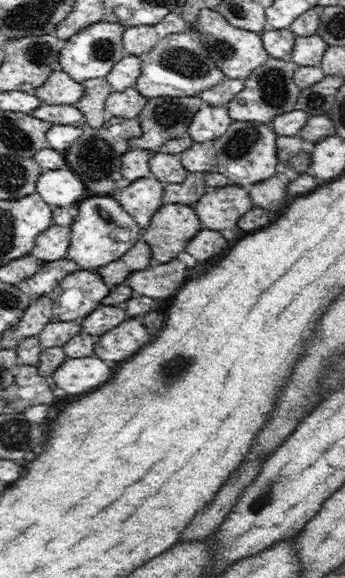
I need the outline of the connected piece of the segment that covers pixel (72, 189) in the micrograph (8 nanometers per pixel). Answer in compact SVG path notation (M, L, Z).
M43 169L36 183L36 192L50 206L56 208L78 207L92 193L71 169Z

